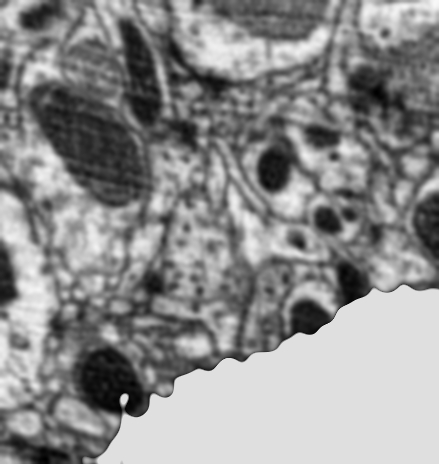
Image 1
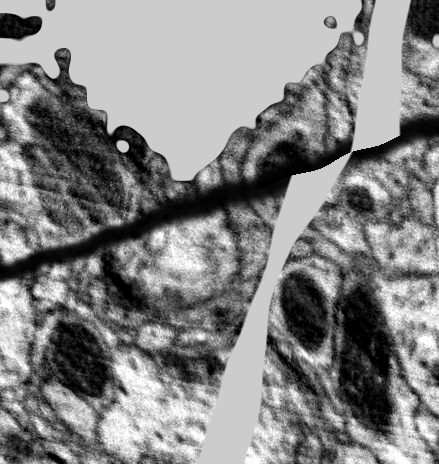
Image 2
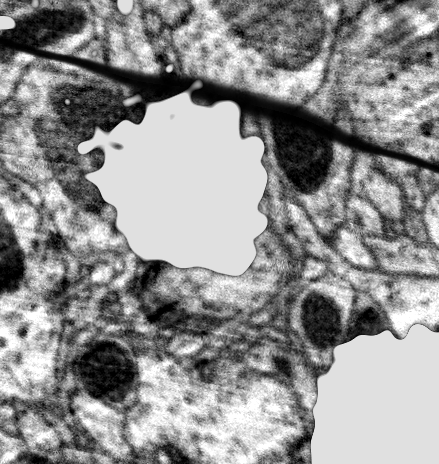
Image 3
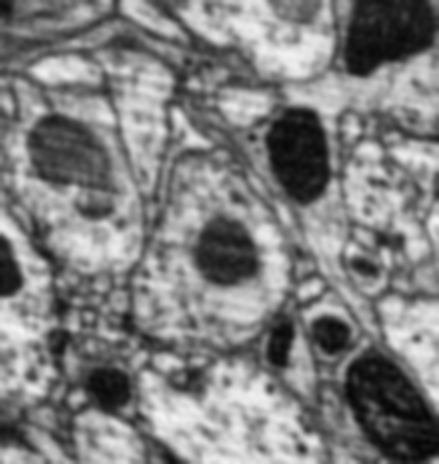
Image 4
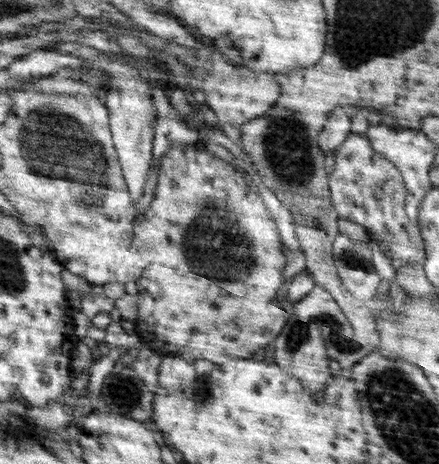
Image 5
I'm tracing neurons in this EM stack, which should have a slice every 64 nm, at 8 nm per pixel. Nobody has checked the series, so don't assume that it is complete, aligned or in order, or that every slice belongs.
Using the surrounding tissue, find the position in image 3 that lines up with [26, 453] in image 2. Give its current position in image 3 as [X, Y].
[47, 461]

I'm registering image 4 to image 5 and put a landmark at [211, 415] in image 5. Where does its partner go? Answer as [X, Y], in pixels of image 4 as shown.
[200, 410]

